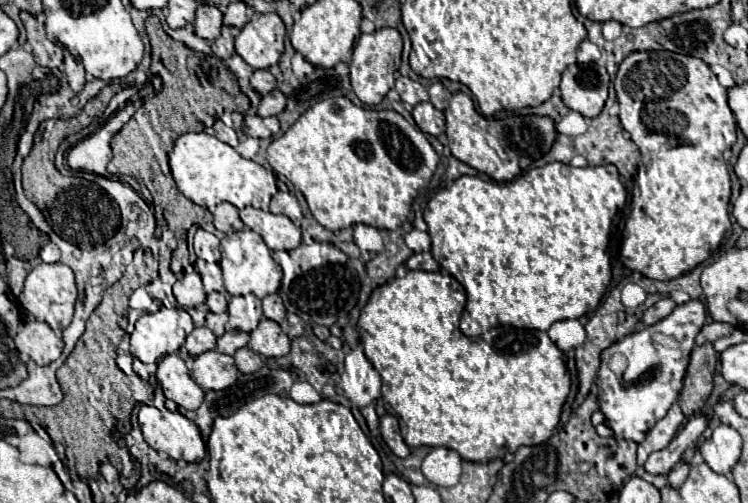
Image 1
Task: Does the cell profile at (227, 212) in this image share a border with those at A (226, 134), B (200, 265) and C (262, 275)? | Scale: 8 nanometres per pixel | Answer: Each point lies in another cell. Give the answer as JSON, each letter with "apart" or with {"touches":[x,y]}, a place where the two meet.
{"A":"apart","B":"apart","C":{"touches":[235,231]}}

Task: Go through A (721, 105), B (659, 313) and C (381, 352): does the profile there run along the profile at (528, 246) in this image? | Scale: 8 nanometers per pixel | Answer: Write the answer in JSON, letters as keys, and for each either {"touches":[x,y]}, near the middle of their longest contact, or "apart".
{"A":{"touches":[619,257]},"B":"apart","C":{"touches":[464,304]}}

